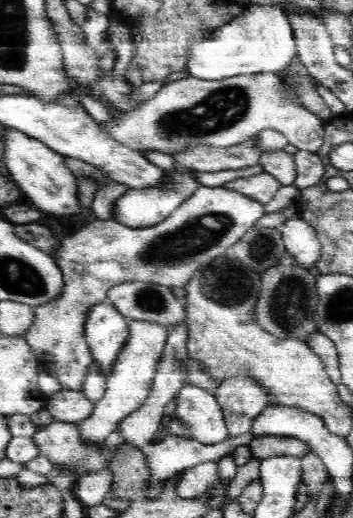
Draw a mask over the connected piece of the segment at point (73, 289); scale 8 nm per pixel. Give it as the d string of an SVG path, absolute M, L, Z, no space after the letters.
M199 186L179 208L157 225L144 228L132 228L115 220L92 222L73 230L59 242L59 249L53 253L53 259L61 268L64 286L61 293L47 304L34 306L35 319L24 338L33 350L41 368L53 374L65 390L81 390L93 356L86 342L84 325L92 305L107 298L109 288L125 281L149 281L165 287L185 287L195 273L213 259L226 255L227 249L236 244L257 220L264 215L261 202L241 196L237 191L217 187Z

